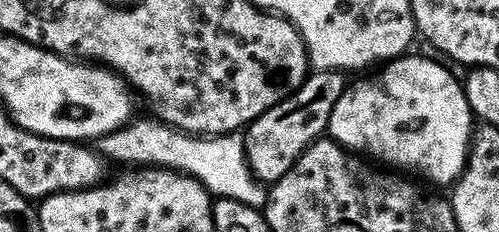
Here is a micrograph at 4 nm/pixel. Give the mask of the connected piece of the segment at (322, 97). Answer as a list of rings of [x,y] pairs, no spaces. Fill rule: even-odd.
[[[313,71],[296,89],[244,128],[245,156],[253,176],[272,185],[295,165],[295,161],[316,139],[326,134],[331,109],[345,92],[346,76],[340,71]]]

